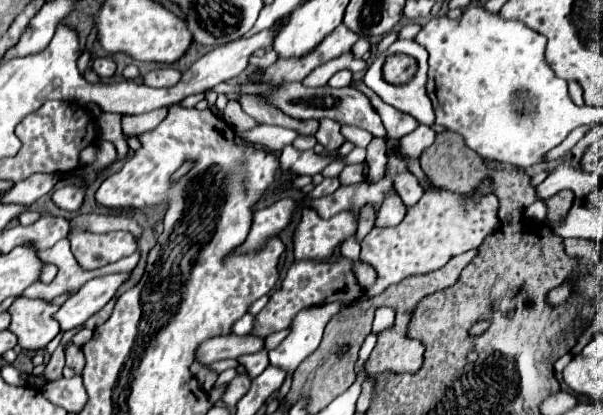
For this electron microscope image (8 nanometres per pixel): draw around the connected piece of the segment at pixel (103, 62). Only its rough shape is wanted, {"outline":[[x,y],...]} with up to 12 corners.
{"outline":[[111,57],[93,59],[91,67],[103,79],[113,77]]}

